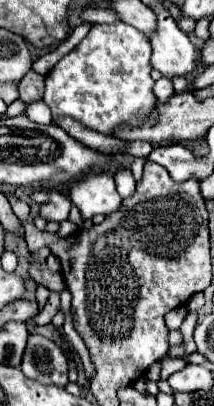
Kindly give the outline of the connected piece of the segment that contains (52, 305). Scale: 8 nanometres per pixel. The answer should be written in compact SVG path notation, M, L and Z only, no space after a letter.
M51 292L46 305L34 320L37 326L44 326L51 323L53 317L60 309L60 295L57 292Z

